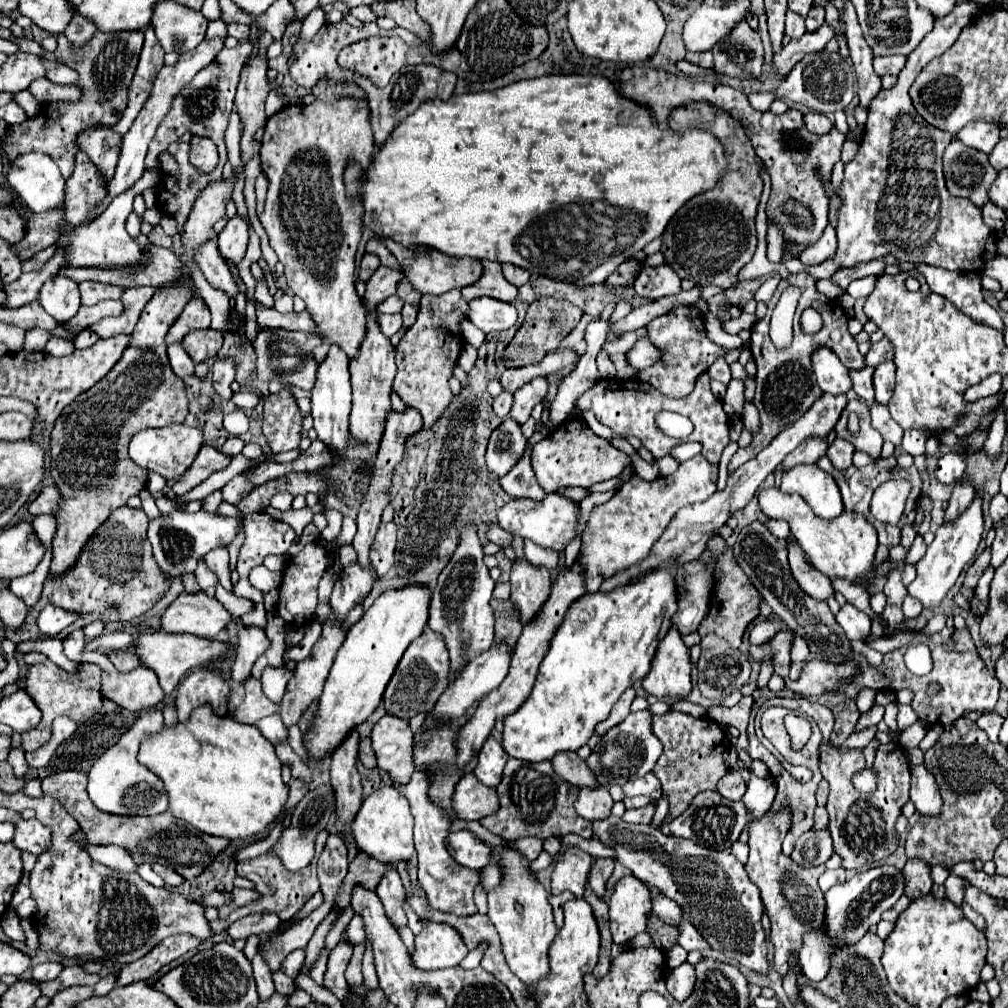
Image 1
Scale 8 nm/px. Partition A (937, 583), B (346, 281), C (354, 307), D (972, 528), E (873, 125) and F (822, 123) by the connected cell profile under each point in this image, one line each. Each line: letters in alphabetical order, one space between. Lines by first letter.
A D
B C
E
F

